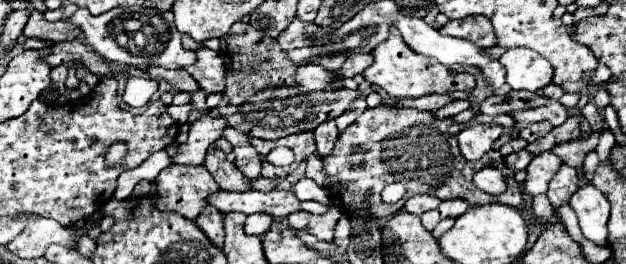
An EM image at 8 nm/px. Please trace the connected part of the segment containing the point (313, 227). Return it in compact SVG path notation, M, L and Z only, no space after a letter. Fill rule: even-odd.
M331 205L325 215L313 215L307 211L297 211L297 213L291 213L287 217L287 221L293 229L303 229L303 231L315 235L317 239L333 241L335 223L341 219L341 215L343 215L341 209L337 205Z

